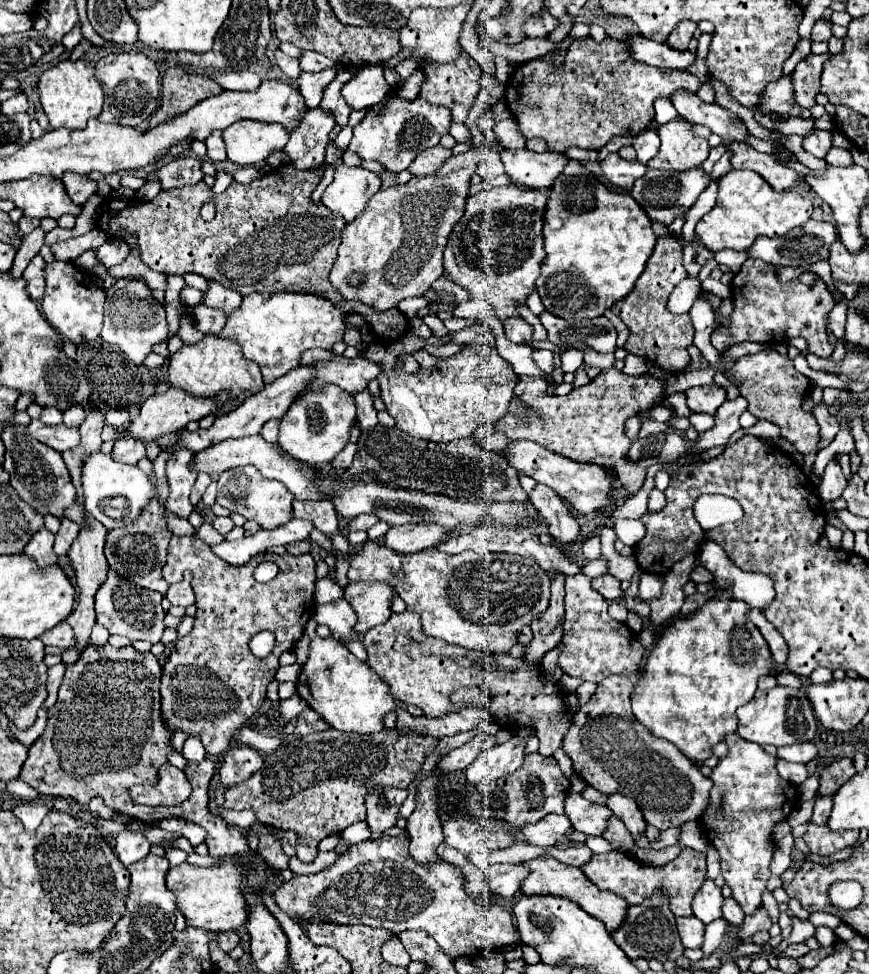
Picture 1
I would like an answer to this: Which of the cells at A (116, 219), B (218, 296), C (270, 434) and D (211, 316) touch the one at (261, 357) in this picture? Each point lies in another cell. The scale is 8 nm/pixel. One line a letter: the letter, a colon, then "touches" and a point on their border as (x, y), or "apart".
A: touches (299, 292)
B: touches (236, 308)
C: apart
D: touches (224, 325)

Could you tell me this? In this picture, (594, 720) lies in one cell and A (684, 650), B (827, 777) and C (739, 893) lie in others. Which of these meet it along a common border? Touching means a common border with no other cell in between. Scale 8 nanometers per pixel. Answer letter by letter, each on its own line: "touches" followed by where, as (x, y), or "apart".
A: touches (655, 735)
B: apart
C: touches (709, 797)

